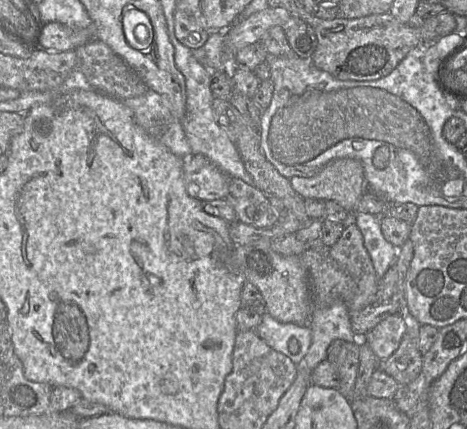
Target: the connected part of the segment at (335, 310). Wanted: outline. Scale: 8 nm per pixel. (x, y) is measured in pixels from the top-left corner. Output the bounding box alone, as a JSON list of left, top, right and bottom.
[296,300,366,378]

